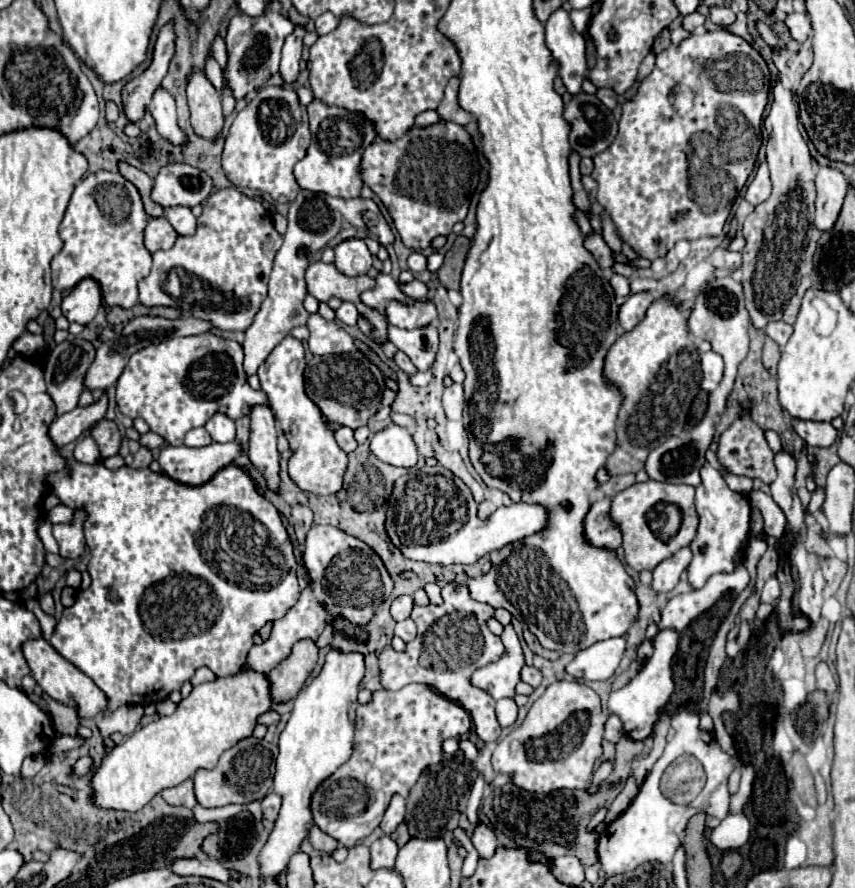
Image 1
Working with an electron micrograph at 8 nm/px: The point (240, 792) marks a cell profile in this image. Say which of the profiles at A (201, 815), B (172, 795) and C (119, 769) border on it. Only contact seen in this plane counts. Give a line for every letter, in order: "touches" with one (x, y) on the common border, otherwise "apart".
A: touches (221, 805)
B: touches (194, 792)
C: touches (220, 756)

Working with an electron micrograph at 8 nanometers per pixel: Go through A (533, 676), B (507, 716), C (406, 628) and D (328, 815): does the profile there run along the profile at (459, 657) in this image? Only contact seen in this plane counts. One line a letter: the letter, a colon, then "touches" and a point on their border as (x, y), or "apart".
A: apart
B: touches (496, 717)
C: touches (416, 630)
D: touches (458, 705)

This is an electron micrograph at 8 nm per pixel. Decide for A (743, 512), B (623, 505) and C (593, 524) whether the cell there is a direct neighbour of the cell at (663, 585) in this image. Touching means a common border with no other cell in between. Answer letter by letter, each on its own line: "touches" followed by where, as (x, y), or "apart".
A: touches (690, 558)
B: touches (670, 556)
C: apart

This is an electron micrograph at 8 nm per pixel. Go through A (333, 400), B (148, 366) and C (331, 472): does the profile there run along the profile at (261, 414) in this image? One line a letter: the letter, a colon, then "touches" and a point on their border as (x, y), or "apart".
A: apart
B: touches (255, 405)
C: touches (274, 417)

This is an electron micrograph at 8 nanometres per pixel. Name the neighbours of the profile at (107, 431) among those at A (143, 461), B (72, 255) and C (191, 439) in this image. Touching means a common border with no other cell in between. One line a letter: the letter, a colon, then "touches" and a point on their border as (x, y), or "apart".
A: apart
B: apart
C: apart

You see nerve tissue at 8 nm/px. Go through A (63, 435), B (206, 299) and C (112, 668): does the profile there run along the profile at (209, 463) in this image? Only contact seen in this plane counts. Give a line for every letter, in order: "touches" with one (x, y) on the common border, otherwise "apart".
A: apart
B: apart
C: touches (198, 484)

